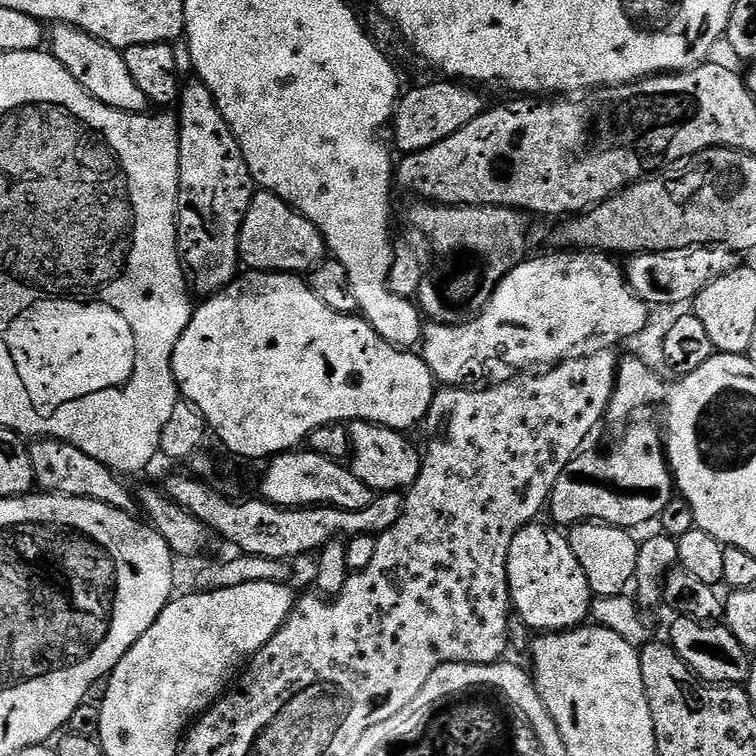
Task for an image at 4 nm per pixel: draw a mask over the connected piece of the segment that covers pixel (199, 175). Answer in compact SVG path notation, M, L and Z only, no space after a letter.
M199 78L185 83L178 93L178 170L180 171L180 189L176 199L176 248L180 252L181 261L190 273L190 284L201 292L201 297L213 296L231 284L238 275L240 263L240 227L246 218L246 210L258 189L252 181L250 166L246 166L246 158L242 158L242 150L238 146L238 138L226 126L226 118L222 118L222 110L218 110L218 102L214 102L214 94Z

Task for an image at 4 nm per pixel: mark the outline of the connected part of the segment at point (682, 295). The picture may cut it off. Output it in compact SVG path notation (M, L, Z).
M700 244L697 248L662 250L661 252L637 252L626 264L626 275L630 290L642 303L691 305L706 286L714 286L718 278L741 267L742 260L732 249L711 244Z

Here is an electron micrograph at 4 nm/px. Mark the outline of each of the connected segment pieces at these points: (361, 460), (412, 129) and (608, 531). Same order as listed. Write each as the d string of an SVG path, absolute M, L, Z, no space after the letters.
M353 420L348 424L352 443L350 467L359 480L366 482L373 493L400 492L412 487L420 473L422 459L418 448L404 440L405 433L395 428L383 428L381 424L371 424L365 420Z
M440 78L437 84L424 84L421 88L412 88L403 93L396 102L396 113L392 116L390 133L391 143L400 154L430 150L430 146L438 146L450 134L458 134L462 126L474 122L486 111L484 96L479 87L469 86L464 82L453 82L448 78Z
M585 522L571 525L567 533L570 550L574 550L574 558L586 570L586 582L590 582L593 597L623 596L629 591L630 585L636 579L638 566L637 537L627 528L616 528L613 524Z

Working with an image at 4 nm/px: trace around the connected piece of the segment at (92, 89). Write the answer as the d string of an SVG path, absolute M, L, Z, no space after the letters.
M53 23L50 28L50 55L82 85L94 98L98 98L106 106L123 112L147 113L150 108L150 101L146 94L134 82L130 70L126 67L123 51L119 48L112 48L109 44L103 44L98 38L86 34L78 26L73 24Z

